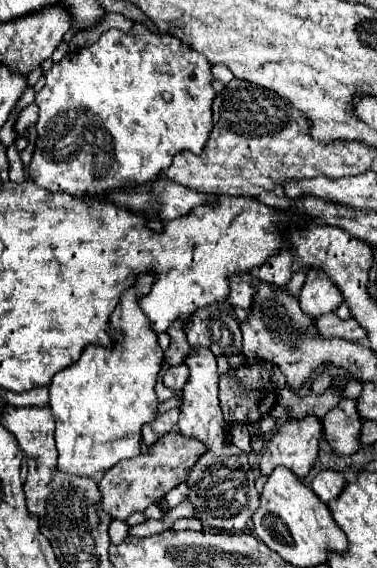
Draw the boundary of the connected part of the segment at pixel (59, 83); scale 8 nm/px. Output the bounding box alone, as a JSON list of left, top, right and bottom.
[28,22,216,200]

